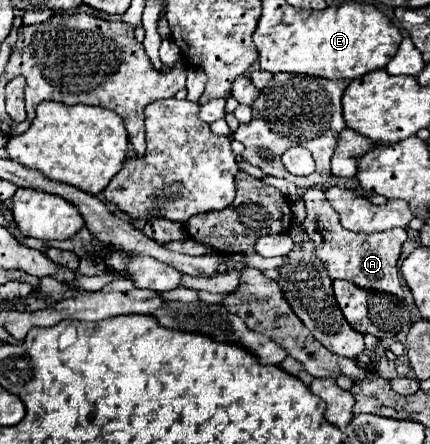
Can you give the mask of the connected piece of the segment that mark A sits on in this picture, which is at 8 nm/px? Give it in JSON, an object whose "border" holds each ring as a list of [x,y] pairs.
{"border":[[[308,188],[302,200],[306,204],[306,218],[302,222],[302,228],[308,234],[308,238],[314,242],[314,256],[322,262],[322,266],[326,268],[328,276],[332,276],[332,280],[342,278],[342,280],[354,282],[360,288],[388,292],[404,300],[396,262],[400,258],[400,248],[408,238],[406,228],[392,228],[392,230],[374,232],[374,234],[352,232],[340,224],[338,212],[332,208],[328,198],[324,196],[324,190]]]}

